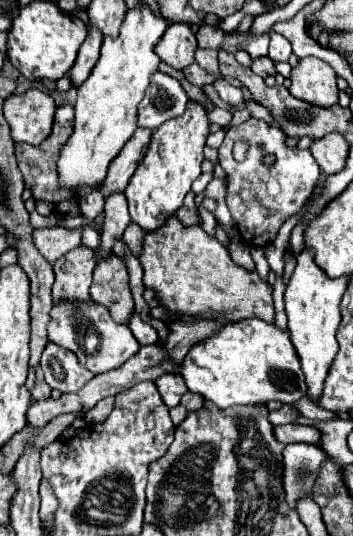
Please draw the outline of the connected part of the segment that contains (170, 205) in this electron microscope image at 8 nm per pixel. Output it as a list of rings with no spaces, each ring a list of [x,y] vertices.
[[[196,101],[188,103],[184,115],[166,121],[152,133],[152,143],[132,179],[128,181],[124,195],[128,199],[130,219],[138,223],[146,233],[160,229],[170,215],[174,215],[182,203],[186,193],[192,187],[192,181],[202,173],[200,165],[204,159],[204,145],[210,131],[210,123],[206,117],[206,109]]]

